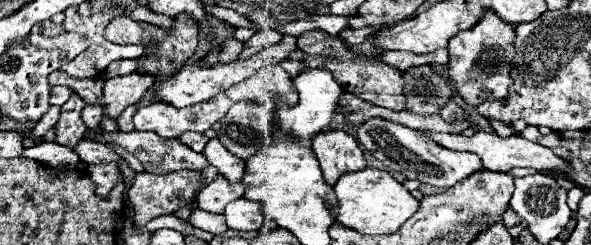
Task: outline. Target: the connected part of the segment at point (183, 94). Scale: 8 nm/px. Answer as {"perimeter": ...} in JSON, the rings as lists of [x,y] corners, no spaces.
{"perimeter":[[[284,36],[278,44],[264,48],[262,52],[246,58],[246,60],[236,60],[236,62],[228,62],[228,64],[216,64],[216,66],[202,66],[200,60],[184,66],[174,78],[166,80],[158,90],[158,98],[164,102],[172,102],[172,106],[176,108],[184,108],[184,106],[192,106],[198,102],[206,102],[210,98],[214,98],[218,92],[224,92],[226,88],[230,88],[232,84],[248,78],[248,74],[254,74],[256,70],[260,70],[266,64],[280,64],[282,60],[286,60],[292,52],[296,52],[296,38],[294,36]]]}

